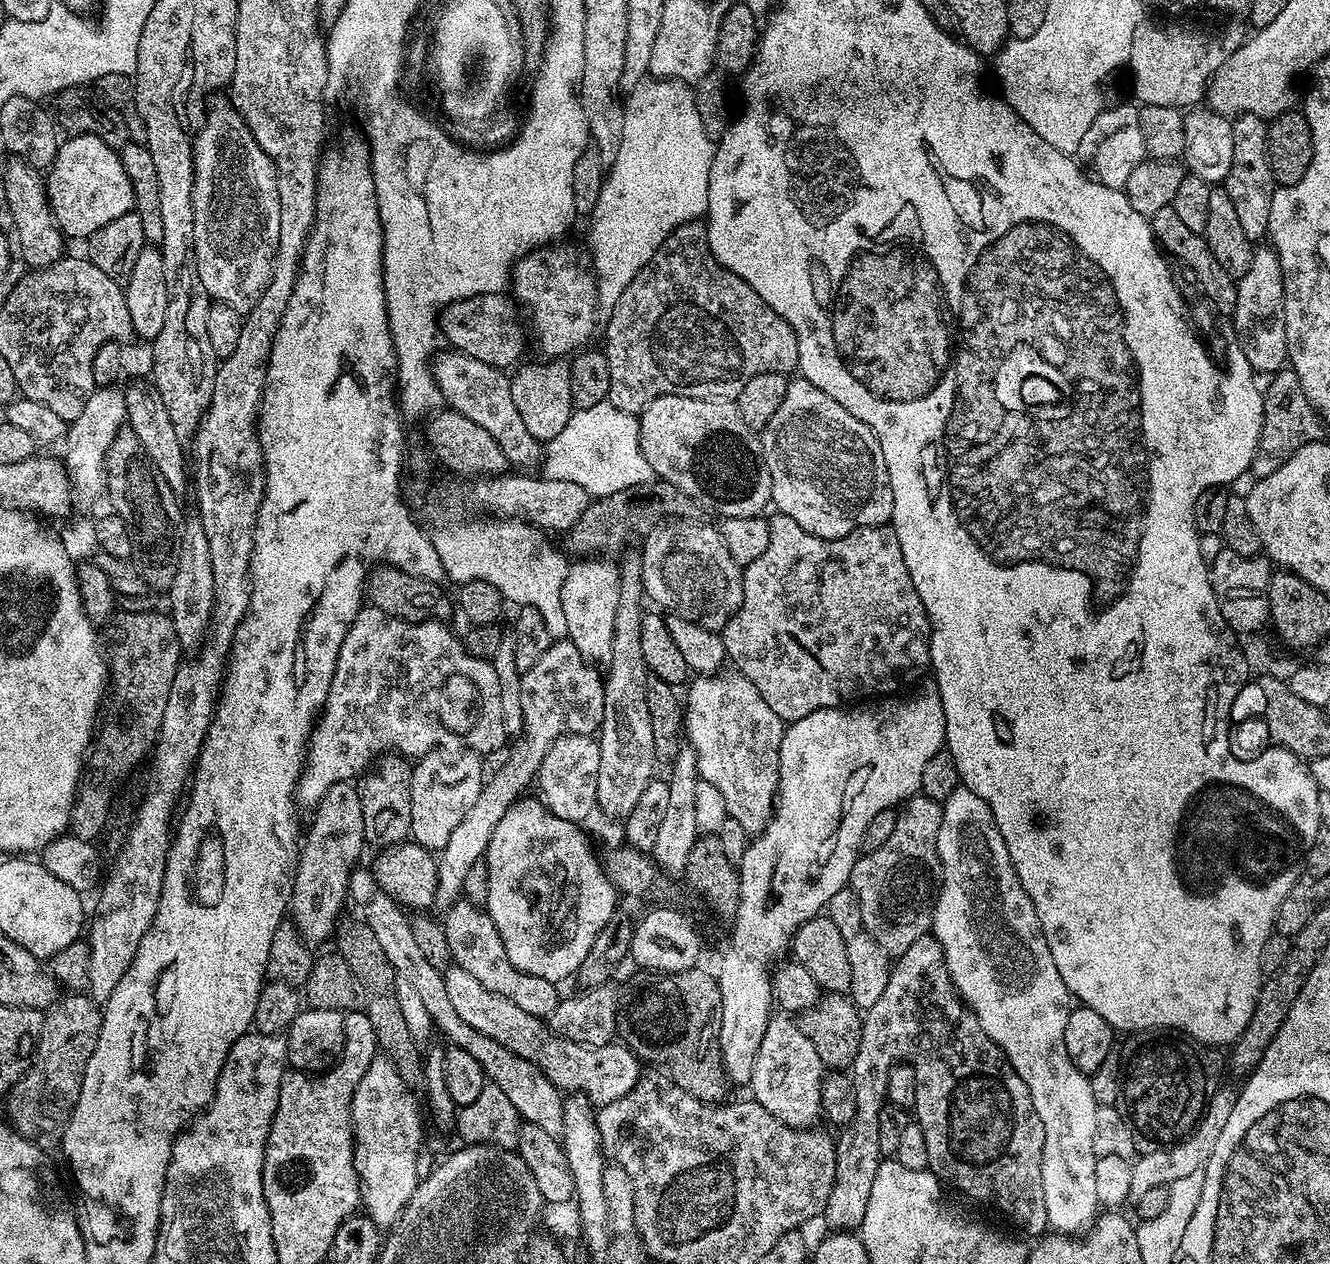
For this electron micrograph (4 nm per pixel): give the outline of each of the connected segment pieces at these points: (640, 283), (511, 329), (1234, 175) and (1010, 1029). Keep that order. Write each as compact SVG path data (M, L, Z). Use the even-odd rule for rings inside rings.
M700 222L678 226L665 238L662 246L658 246L658 250L654 250L654 258L650 258L650 262L646 262L646 266L642 266L642 270L638 270L638 274L632 279L630 286L626 286L626 290L622 290L622 298L618 298L614 310L607 313L606 320L608 320L608 325L604 328L602 351L606 362L610 366L610 390L608 391L607 403L613 404L623 412L639 414L644 409L645 404L649 404L651 400L659 396L689 396L690 398L702 398L703 400L732 400L740 393L746 381L754 378L754 374L762 374L763 372L788 374L791 373L791 368L793 371L800 363L798 358L800 343L795 330L773 308L766 306L766 302L762 302L762 298L745 280L738 278L738 274L726 270L716 261L710 250L708 229Z
M503 291L478 294L446 305L438 321L443 339L445 336L452 343L449 345L463 356L486 362L486 366L501 370L511 369L517 363L515 360L523 354L528 336L524 333L523 322L520 321L521 309L517 301L511 295L504 295L508 294Z
M1249 112L1239 113L1232 120L1232 133L1234 134L1234 162L1230 162L1230 174L1226 174L1222 187L1234 202L1246 238L1250 238L1253 242L1260 242L1268 234L1270 202L1272 193L1278 187L1268 165L1268 126L1265 117L1255 116Z
M963 786L954 790L950 798L942 801L944 813L942 814L942 826L938 830L938 858L940 859L940 890L936 893L936 909L932 911L931 935L942 946L944 951L944 961L948 967L948 973L952 979L952 986L960 994L960 999L967 1004L968 1009L975 1014L982 1030L991 1040L1001 1048L1004 1057L1010 1062L1010 1066L1026 1082L1030 1090L1030 1098L1034 1102L1034 1110L1042 1122L1044 1131L1044 1153L1042 1154L1042 1190L1046 1194L1046 1214L1048 1215L1049 1225L1060 1234L1080 1234L1085 1231L1095 1221L1098 1209L1101 1207L1098 1198L1098 1190L1094 1190L1094 1166L1098 1159L1094 1152L1094 1118L1098 1107L1094 1098L1091 1079L1085 1073L1070 1062L1070 1054L1066 1054L1066 1018L1072 1013L1074 1007L1074 997L1068 991L1066 982L1062 982L1062 974L1058 974L1058 966L1054 966L1054 954L1050 954L1050 946L1046 946L1046 938L1042 934L1042 926L1038 922L1038 914L1034 910L1034 902L1030 902L1030 894L1022 890L1022 882L1014 870L1014 862L1010 858L1010 850L1006 850L1006 842L998 830L994 820L994 814L990 806L978 794L974 794Z

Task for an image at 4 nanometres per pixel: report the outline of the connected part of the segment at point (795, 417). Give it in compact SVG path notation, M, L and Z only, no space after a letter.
M803 378L788 380L778 410L766 422L759 433L760 449L764 451L764 465L770 470L772 483L771 503L782 516L794 518L802 530L824 540L836 540L850 534L856 528L875 524L888 524L894 510L894 494L890 490L890 474L886 470L886 458L882 446L872 433L850 410L838 406L830 394L818 390L818 386Z

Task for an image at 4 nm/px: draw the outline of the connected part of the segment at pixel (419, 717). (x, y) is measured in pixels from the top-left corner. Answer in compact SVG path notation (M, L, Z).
M373 606L361 607L360 613L354 618L342 642L342 650L338 654L338 666L334 670L334 678L330 684L330 694L310 737L306 763L298 785L298 800L301 805L314 806L323 798L326 790L330 790L330 786L355 781L362 772L360 763L367 758L368 751L376 744L376 739L385 740L392 747L389 749L405 757L423 756L424 714L430 712L434 704L428 700L434 700L434 696L444 696L444 694L448 696L448 692L454 692L456 696L456 686L452 686L454 676L456 680L470 680L476 688L482 688L482 692L488 692L488 688L490 692L496 692L498 674L491 660L473 656L463 643L460 645L444 628L445 625L440 622L411 624L391 617L389 613L383 613Z

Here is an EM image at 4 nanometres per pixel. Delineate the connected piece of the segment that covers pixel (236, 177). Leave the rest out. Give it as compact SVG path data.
M216 100L209 106L208 113L204 116L204 125L201 128L199 125L198 131L195 133L192 157L194 158L194 194L192 195L194 202L194 254L196 255L198 278L202 278L202 286L208 291L209 297L213 301L228 304L234 310L247 314L256 305L258 298L262 298L262 294L266 294L266 286L270 286L272 263L278 250L278 226L282 223L282 206L278 206L276 167L266 154L266 150L262 150L262 146L258 146L250 126L245 122L244 115L236 108L235 103L228 101L227 104L224 100Z

